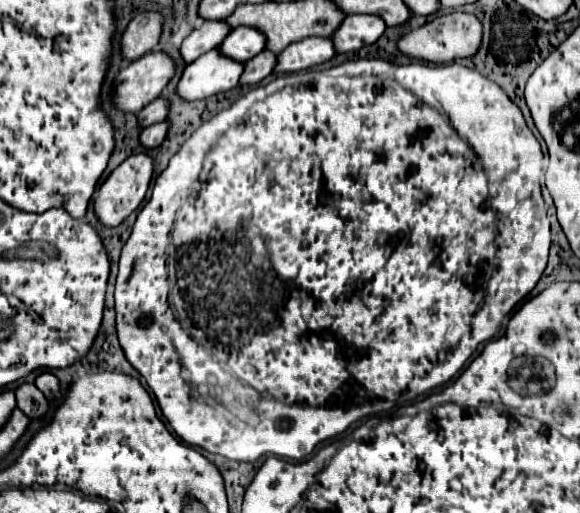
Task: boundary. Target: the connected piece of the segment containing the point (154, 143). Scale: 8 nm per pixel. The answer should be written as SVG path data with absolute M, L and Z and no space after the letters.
M166 121L142 129L140 131L140 145L146 149L154 149L164 141L164 137L166 137Z

